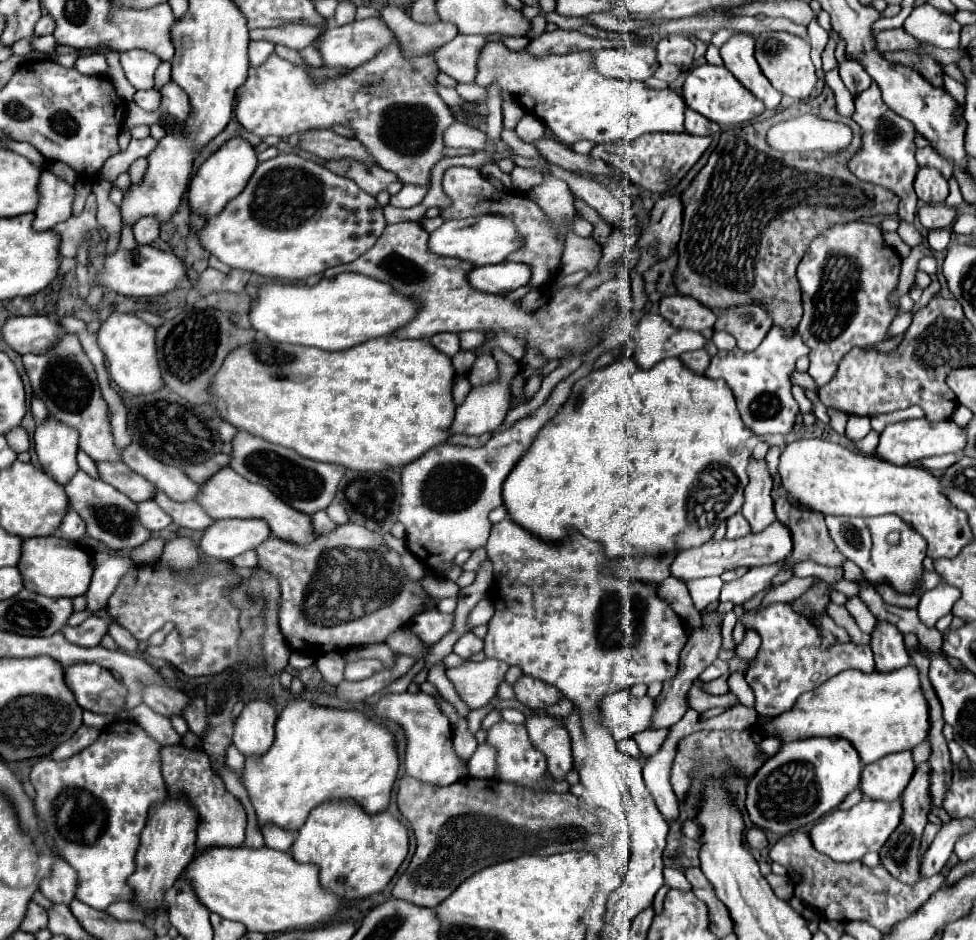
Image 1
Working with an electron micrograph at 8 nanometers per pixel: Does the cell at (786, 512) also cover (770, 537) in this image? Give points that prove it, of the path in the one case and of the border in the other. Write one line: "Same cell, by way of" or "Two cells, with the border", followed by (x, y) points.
Two cells, with the border (776, 519), (778, 523), (782, 523), (790, 531), (792, 536), (793, 551), (786, 560)

